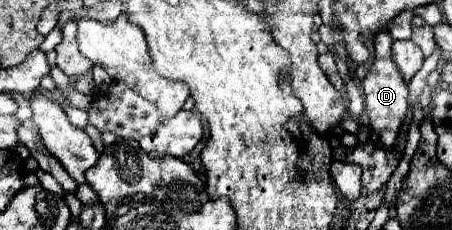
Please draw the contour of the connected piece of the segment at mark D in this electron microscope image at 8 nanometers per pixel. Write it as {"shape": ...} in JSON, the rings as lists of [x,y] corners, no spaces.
{"shape":[[[380,32],[374,38],[374,64],[370,66],[366,78],[362,80],[364,104],[366,104],[366,114],[370,118],[370,128],[378,134],[384,146],[392,146],[396,142],[400,126],[408,112],[408,84],[404,82],[398,66],[392,60],[390,46],[392,46],[392,36],[388,32]]]}

